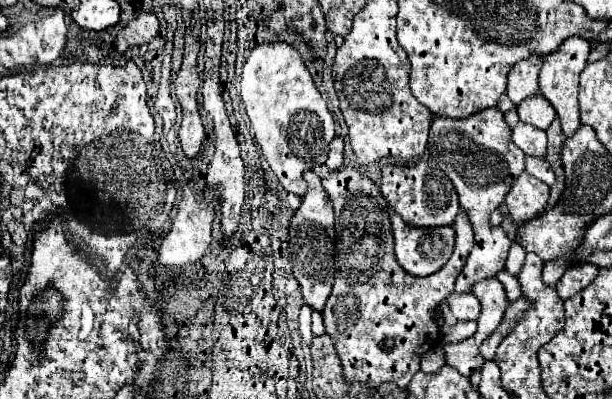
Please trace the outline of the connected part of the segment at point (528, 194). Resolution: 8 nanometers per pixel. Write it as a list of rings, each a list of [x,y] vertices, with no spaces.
[[[523,172],[509,190],[505,206],[509,208],[509,216],[517,222],[517,226],[523,226],[527,220],[543,212],[547,198],[549,198],[549,188],[543,182],[537,182],[537,178]]]

